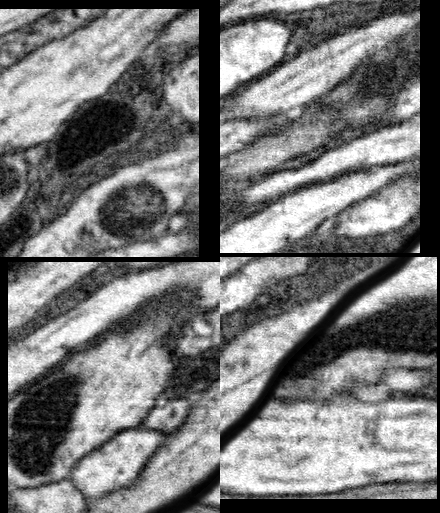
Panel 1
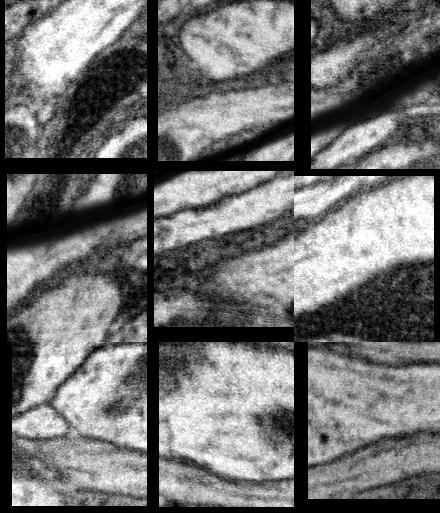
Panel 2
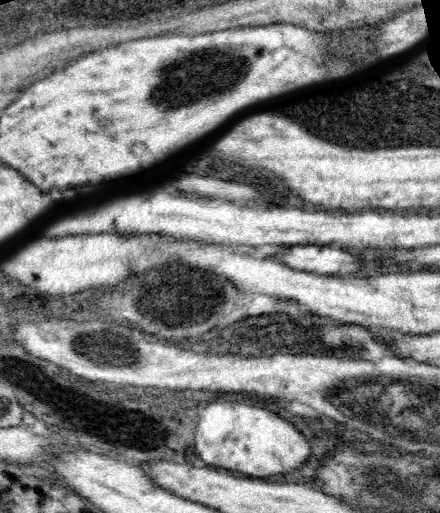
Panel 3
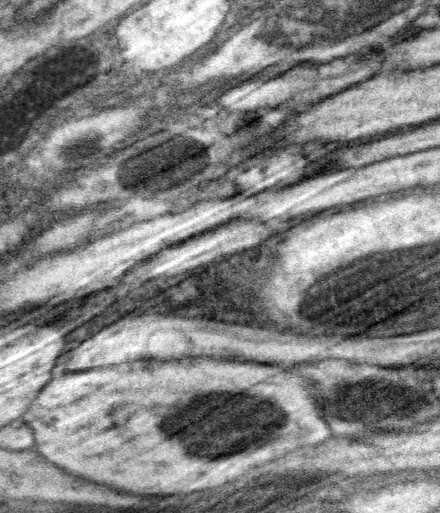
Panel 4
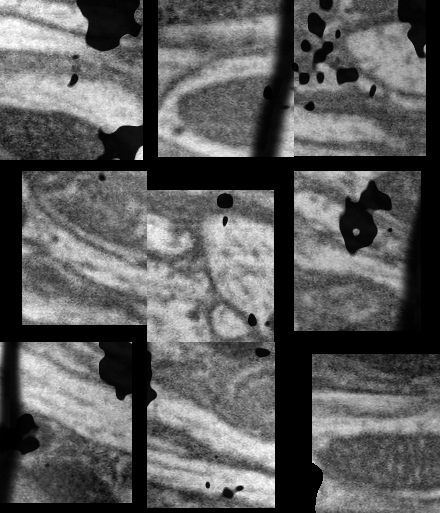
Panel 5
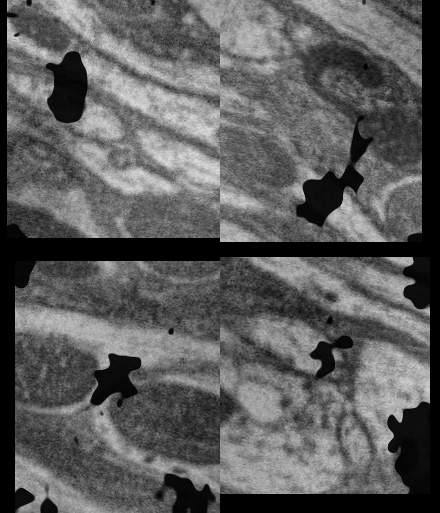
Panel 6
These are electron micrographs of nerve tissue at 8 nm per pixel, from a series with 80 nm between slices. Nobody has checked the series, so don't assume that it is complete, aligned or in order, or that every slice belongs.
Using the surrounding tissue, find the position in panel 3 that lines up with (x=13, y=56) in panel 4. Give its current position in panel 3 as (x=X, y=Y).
(x=74, y=446)

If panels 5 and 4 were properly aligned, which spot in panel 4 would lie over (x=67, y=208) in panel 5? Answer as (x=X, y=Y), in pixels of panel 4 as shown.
(x=399, y=4)

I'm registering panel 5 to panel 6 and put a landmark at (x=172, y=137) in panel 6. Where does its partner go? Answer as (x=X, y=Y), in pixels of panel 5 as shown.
(x=336, y=202)

